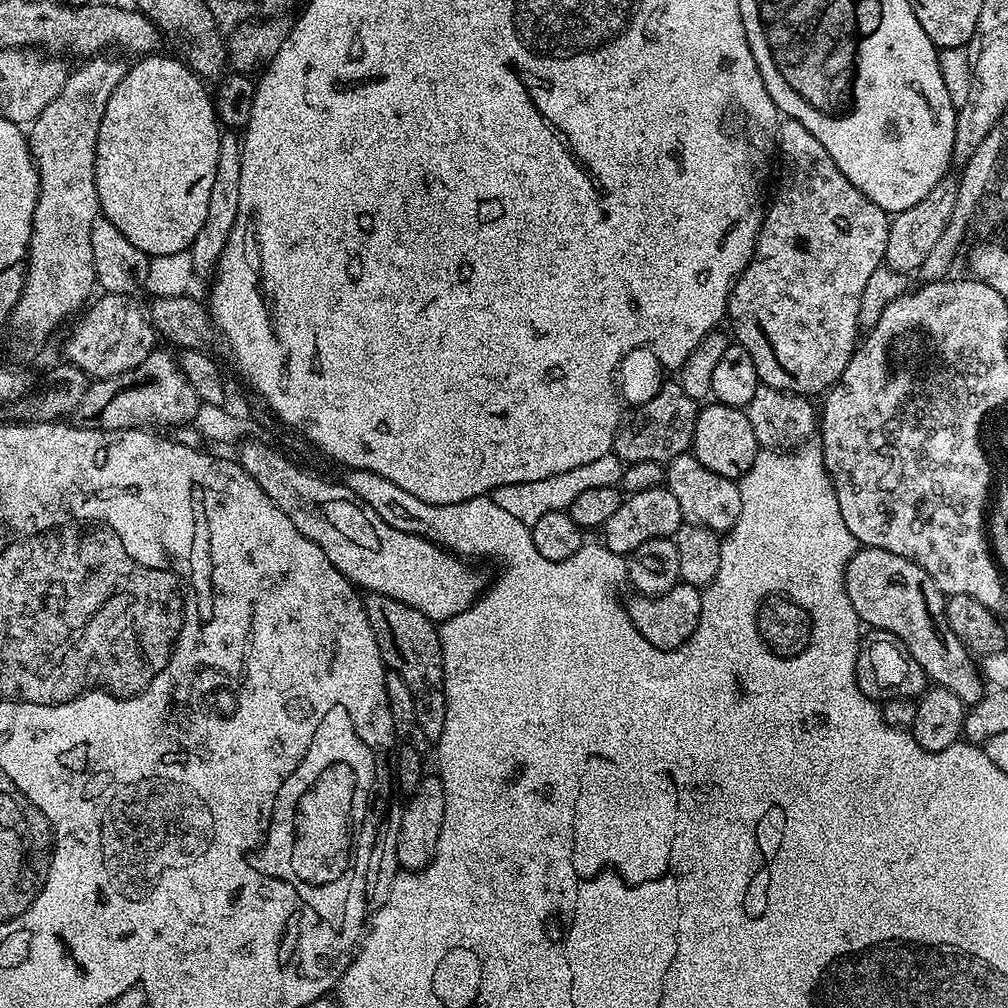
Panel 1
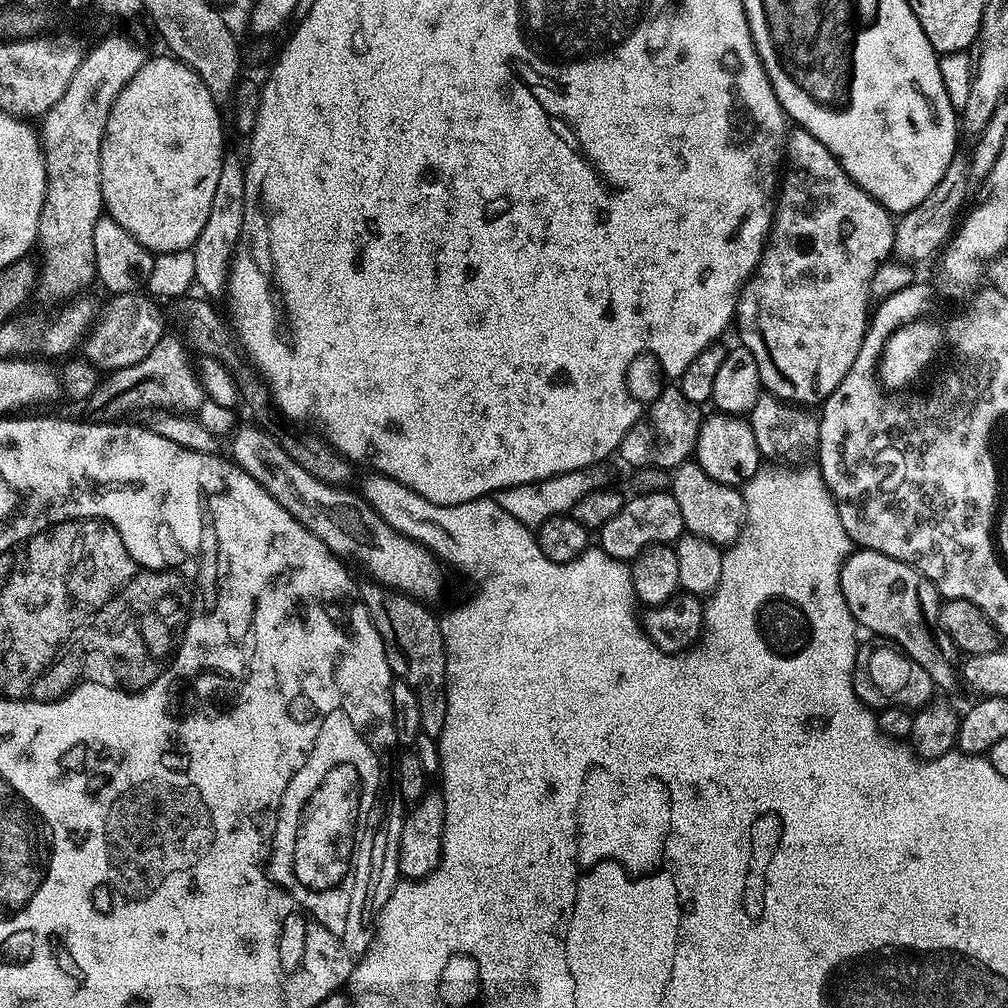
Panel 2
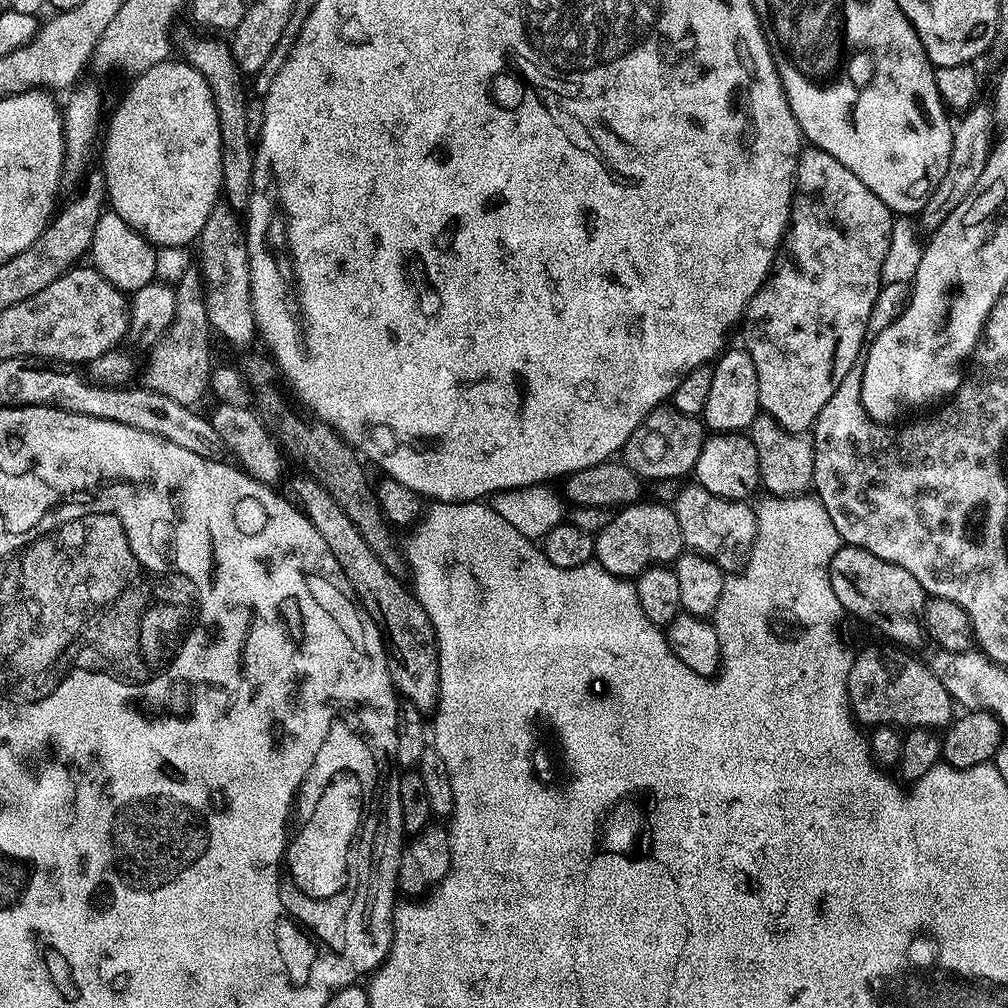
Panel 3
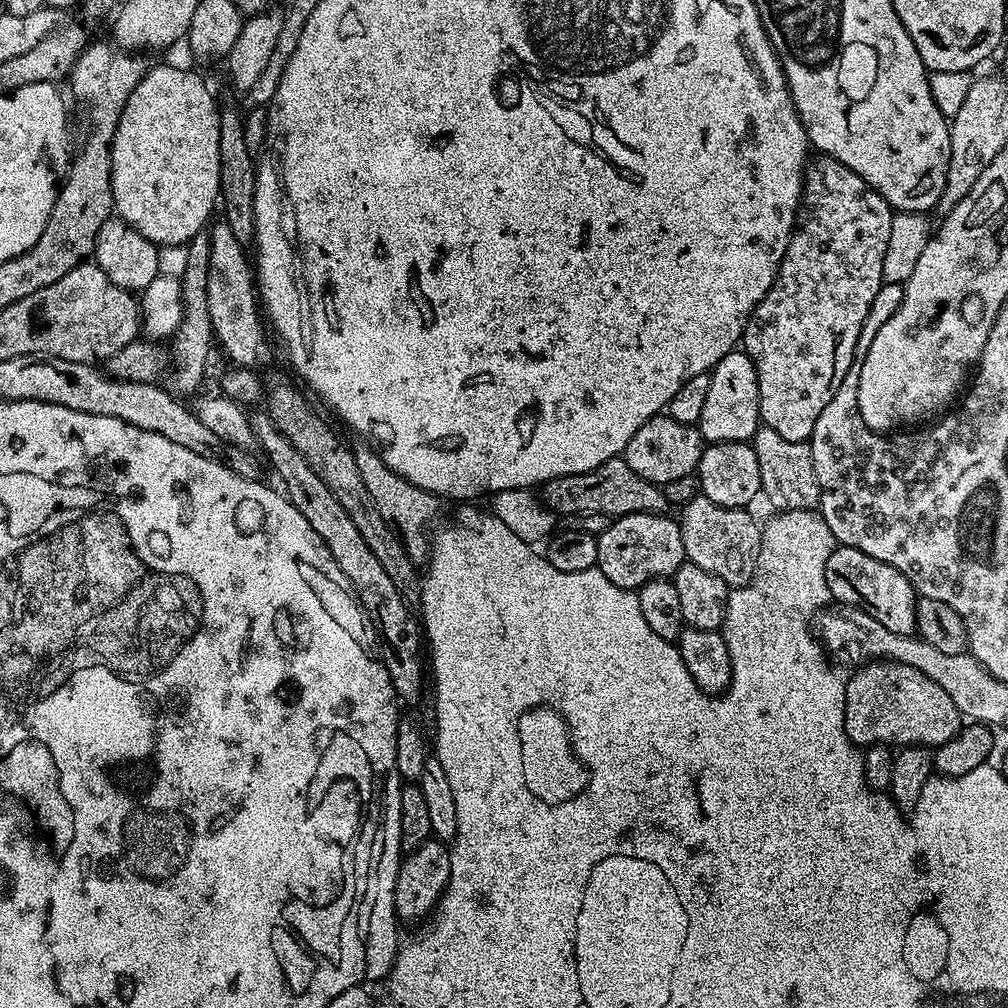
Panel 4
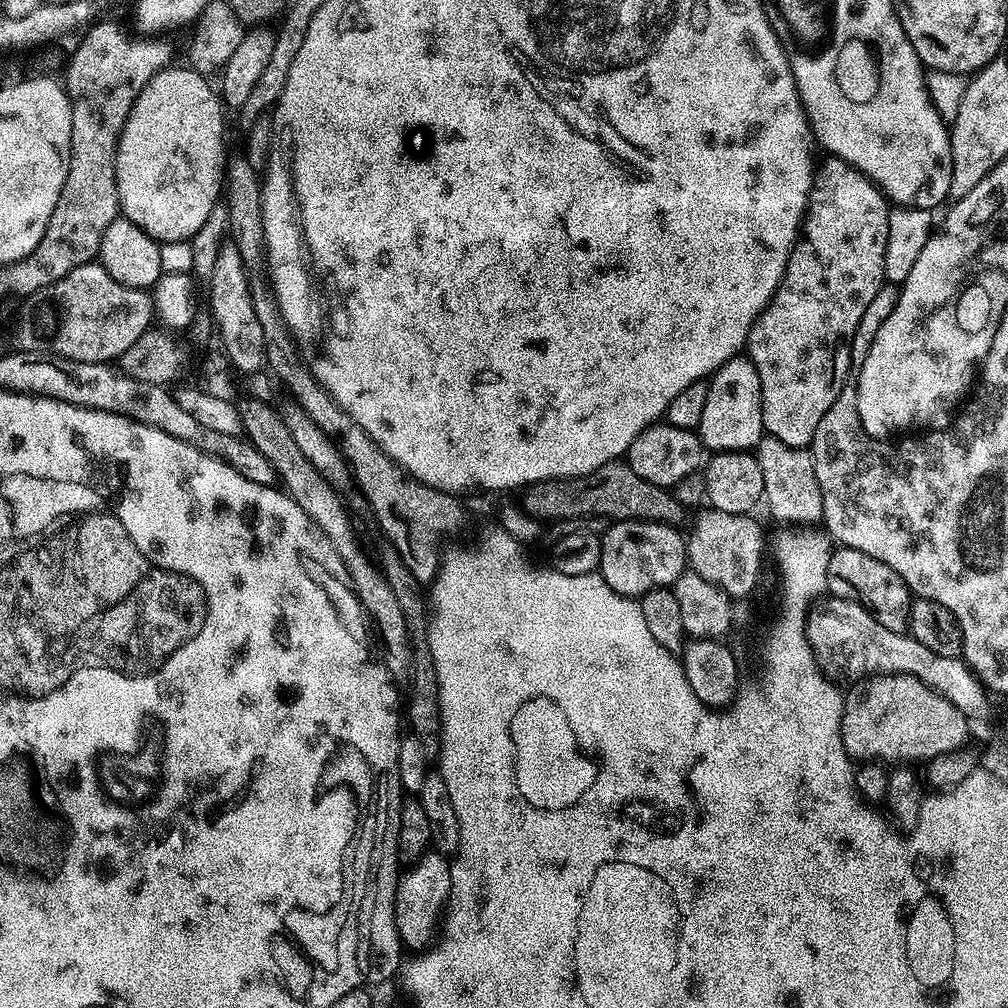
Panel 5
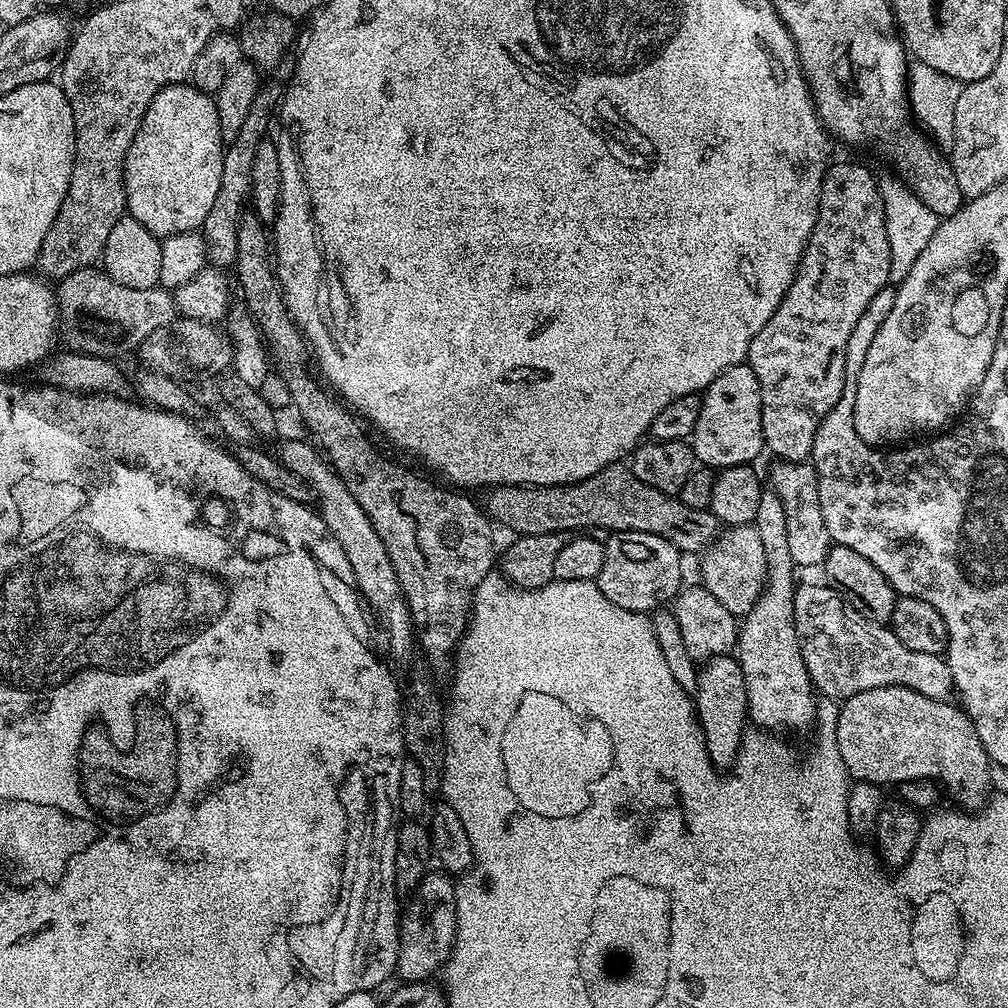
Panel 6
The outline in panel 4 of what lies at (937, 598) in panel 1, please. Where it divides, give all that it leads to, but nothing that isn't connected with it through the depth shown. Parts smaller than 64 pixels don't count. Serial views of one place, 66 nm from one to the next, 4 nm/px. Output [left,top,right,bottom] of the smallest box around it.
[826,546,918,636]

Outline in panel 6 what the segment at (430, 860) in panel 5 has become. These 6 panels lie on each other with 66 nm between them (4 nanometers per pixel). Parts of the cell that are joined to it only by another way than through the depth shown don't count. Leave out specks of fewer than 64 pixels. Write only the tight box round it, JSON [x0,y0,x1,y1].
[396,870,456,982]

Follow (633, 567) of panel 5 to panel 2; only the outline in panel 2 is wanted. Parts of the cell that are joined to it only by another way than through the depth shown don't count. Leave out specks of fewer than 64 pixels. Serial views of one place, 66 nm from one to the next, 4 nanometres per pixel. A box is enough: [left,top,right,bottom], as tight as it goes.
[598,491,685,562]

